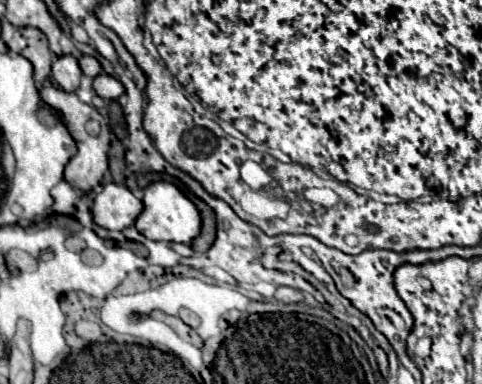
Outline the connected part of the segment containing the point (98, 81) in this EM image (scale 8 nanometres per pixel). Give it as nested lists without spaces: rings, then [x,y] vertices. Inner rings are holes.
[[[100,73],[98,77],[94,77],[92,89],[94,89],[94,93],[98,93],[98,97],[108,99],[108,101],[114,101],[124,95],[124,85],[106,73]]]

